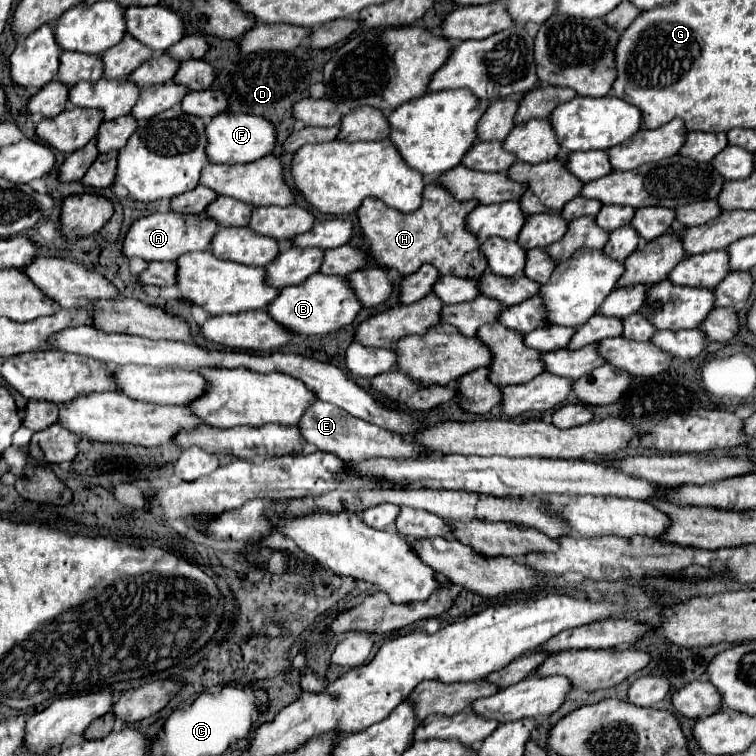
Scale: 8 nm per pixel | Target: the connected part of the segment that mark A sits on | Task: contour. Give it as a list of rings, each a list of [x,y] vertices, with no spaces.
[[[175,211],[153,213],[133,221],[125,239],[123,239],[123,255],[145,261],[175,261],[183,253],[205,251],[209,247],[209,239],[215,235],[217,225],[207,215],[181,215]]]

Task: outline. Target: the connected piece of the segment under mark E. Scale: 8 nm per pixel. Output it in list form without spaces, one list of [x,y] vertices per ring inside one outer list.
[[[313,401],[309,409],[303,413],[299,425],[297,425],[301,437],[307,443],[313,443],[317,449],[335,453],[341,459],[367,459],[363,455],[375,455],[375,457],[395,457],[395,459],[407,459],[407,457],[417,457],[423,453],[421,447],[417,447],[413,441],[407,437],[401,437],[393,431],[381,429],[373,423],[365,423],[363,419],[357,419],[353,415],[347,415],[341,411],[337,405],[323,403],[323,401]]]

